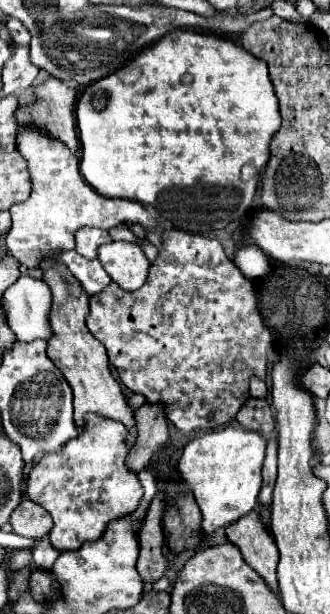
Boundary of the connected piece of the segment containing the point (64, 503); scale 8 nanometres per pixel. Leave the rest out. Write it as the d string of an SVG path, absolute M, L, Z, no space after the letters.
M88 414L84 416L86 424L80 430L80 434L72 440L68 440L60 452L48 452L40 458L36 466L30 468L30 478L28 478L28 498L36 504L40 504L54 520L54 528L50 532L50 542L54 548L66 552L66 550L76 550L84 542L98 540L102 538L106 526L116 520L134 514L142 500L142 486L136 476L136 472L126 468L126 456L128 456L128 428L116 420L98 416L98 414Z

